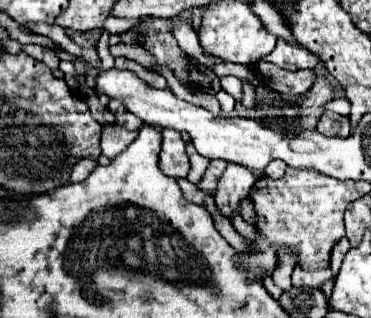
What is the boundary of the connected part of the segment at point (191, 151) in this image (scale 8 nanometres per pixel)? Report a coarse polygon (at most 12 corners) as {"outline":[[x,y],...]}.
{"outline":[[192,141],[186,146],[191,168],[187,179],[197,184],[210,160],[198,154]]}

